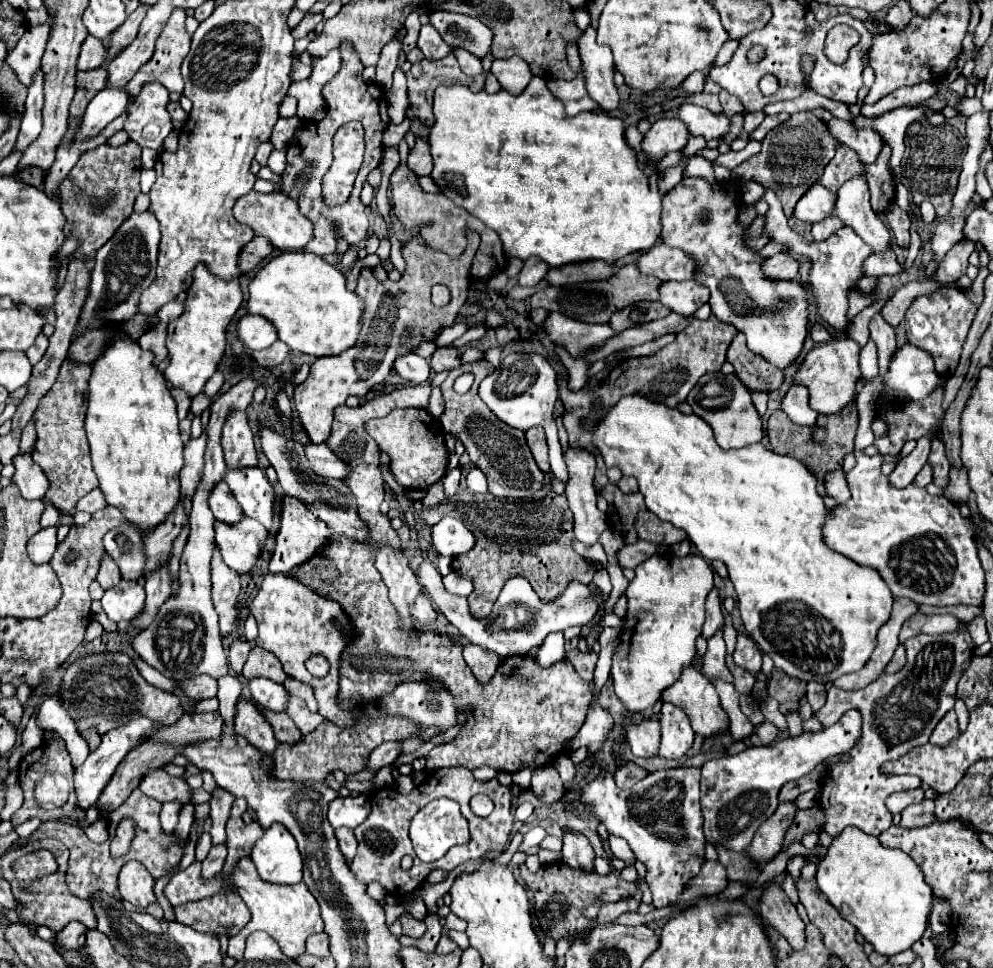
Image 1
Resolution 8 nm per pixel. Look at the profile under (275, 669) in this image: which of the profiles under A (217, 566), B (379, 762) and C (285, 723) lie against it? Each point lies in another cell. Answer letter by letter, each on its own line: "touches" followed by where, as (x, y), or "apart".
A: apart
B: apart
C: apart

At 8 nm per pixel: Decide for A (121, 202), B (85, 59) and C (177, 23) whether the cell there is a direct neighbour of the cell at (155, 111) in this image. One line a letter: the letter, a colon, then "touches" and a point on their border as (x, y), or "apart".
A: touches (136, 143)
B: apart
C: touches (159, 82)

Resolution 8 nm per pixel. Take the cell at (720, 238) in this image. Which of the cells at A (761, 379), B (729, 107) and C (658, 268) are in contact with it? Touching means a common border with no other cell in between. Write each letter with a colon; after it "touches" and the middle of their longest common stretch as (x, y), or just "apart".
A: touches (759, 353)
B: apart
C: touches (686, 253)

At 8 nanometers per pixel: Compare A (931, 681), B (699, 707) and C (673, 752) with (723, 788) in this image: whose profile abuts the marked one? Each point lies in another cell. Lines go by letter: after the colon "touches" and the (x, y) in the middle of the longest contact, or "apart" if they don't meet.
A: touches (861, 725)
B: apart
C: apart

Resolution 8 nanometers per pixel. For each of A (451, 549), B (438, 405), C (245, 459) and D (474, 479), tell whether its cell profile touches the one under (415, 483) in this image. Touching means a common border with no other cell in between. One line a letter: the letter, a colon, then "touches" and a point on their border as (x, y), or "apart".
A: apart
B: touches (431, 414)
C: apart
D: apart

